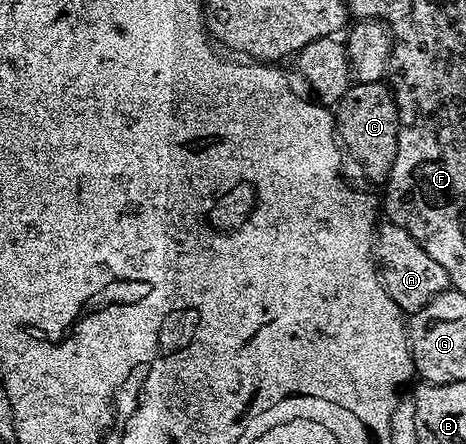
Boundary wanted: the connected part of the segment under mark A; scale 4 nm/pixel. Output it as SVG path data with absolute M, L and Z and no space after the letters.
M385 220L380 223L373 243L373 256L387 296L399 304L406 316L419 312L419 308L435 300L435 296L450 289L449 277L447 272L443 272L442 266L433 257L427 256L417 241L394 222Z

